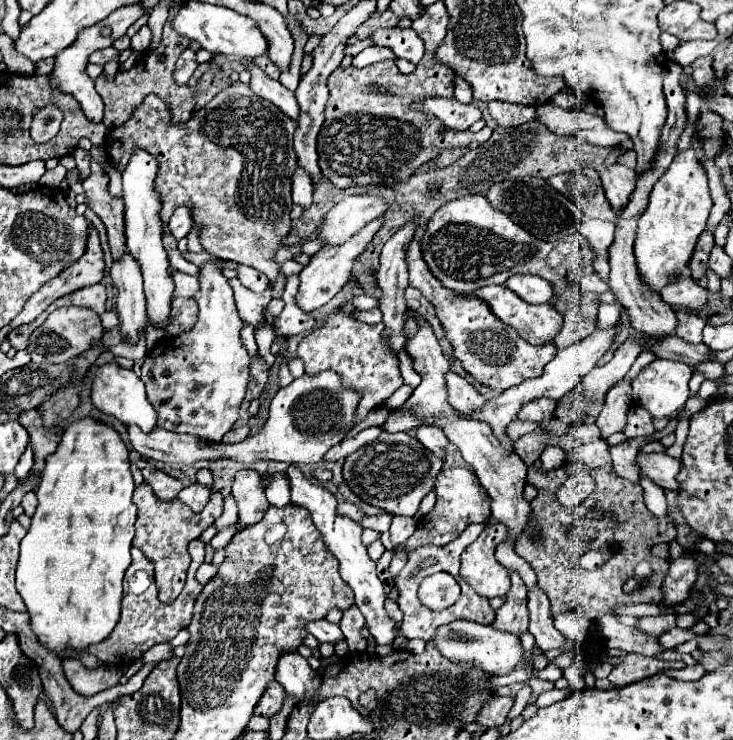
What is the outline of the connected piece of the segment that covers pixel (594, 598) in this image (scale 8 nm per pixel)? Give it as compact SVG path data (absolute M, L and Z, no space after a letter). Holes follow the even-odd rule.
M537 427L535 431L519 437L513 443L515 453L523 459L527 465L527 481L537 487L539 495L531 501L533 511L537 511L537 519L533 519L533 531L541 531L545 547L525 547L525 551L519 551L523 559L531 563L531 567L537 571L537 583L547 593L551 601L551 617L555 619L559 613L567 609L583 609L589 623L595 625L595 621L601 619L605 613L613 613L617 605L633 605L633 603L659 603L661 601L661 581L665 579L669 571L669 563L653 557L651 547L659 541L673 541L677 537L675 523L669 515L655 517L643 503L641 485L631 483L629 479L619 477L613 469L607 467L583 467L583 471L589 471L597 479L597 487L585 503L573 507L573 511L565 511L563 507L557 507L555 491L557 483L567 477L569 471L575 471L575 463L567 463L567 467L553 469L553 471L541 471L541 453L545 447L561 447L563 451L575 451L579 447L579 439L571 433L553 437L545 431L545 427ZM603 545L613 545L613 555L609 555L607 563L599 567L599 571L587 571L579 567L579 557L587 549L601 549ZM639 561L649 561L655 569L655 575L651 579L651 585L647 585L643 591L625 597L623 585L627 579L633 577L635 565Z

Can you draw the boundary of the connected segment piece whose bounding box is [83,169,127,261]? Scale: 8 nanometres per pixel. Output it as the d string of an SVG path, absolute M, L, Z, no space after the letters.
M101 169L97 172L93 171L91 177L83 181L83 189L87 195L89 207L105 223L113 259L119 261L127 249L125 247L125 217L123 217L125 205L121 199L115 199L109 195L109 177Z

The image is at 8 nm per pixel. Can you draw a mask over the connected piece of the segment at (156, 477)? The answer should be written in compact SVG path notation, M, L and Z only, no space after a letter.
M139 461L137 463L143 477L145 477L145 483L149 483L155 491L155 495L161 499L161 501L171 501L177 497L177 493L183 489L183 483L171 475L167 475L165 471L153 467L151 463L147 461Z

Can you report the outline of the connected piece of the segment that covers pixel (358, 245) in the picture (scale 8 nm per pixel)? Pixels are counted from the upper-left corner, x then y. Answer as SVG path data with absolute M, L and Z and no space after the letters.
M383 217L367 223L363 229L359 229L355 235L351 235L349 241L345 241L343 245L335 245L335 247L323 247L317 255L311 257L311 263L299 273L299 279L301 279L301 287L299 287L299 293L297 293L297 305L303 309L303 311L315 311L319 307L323 307L327 301L331 301L339 291L341 287L347 283L349 279L349 273L353 269L353 263L355 259L365 253L367 245L371 243L371 239L377 235L377 231L383 227Z

